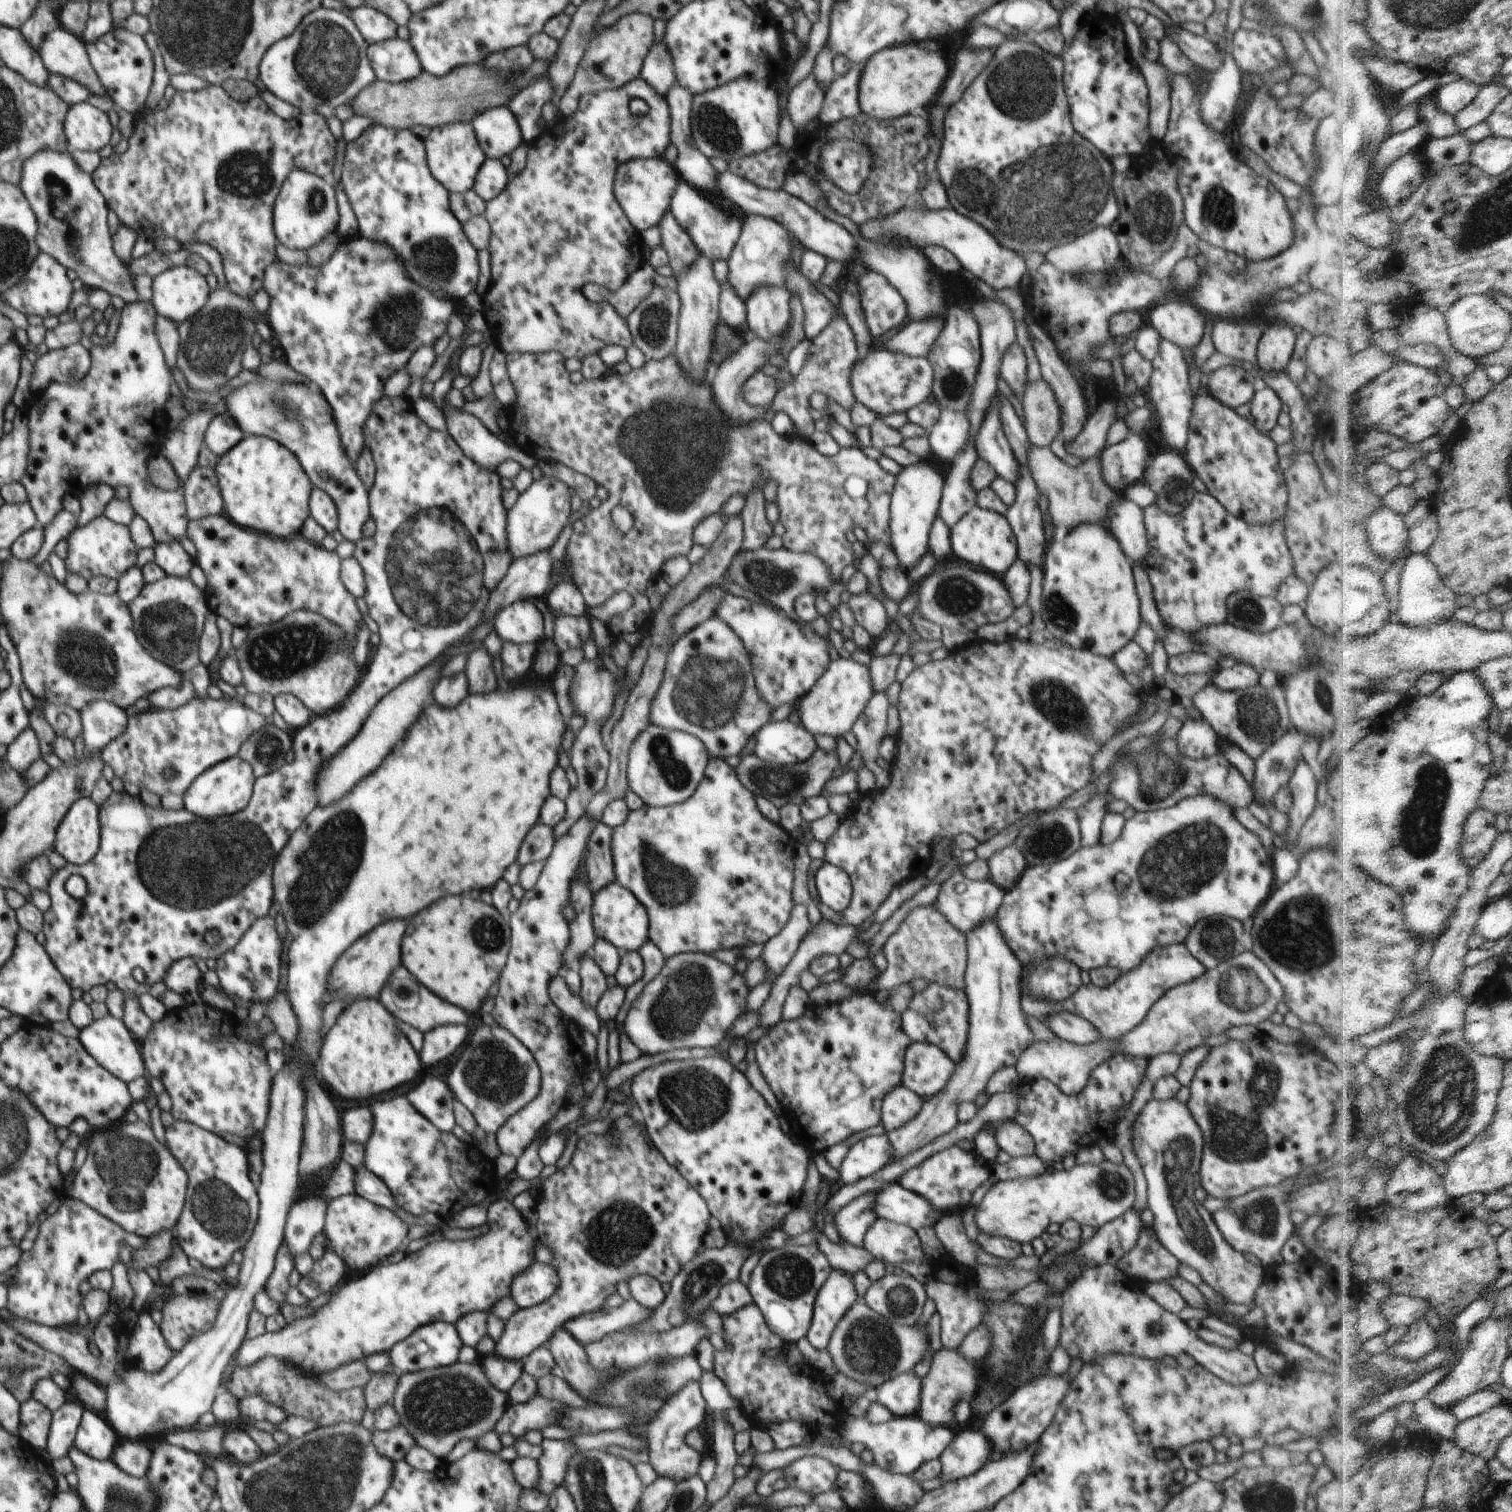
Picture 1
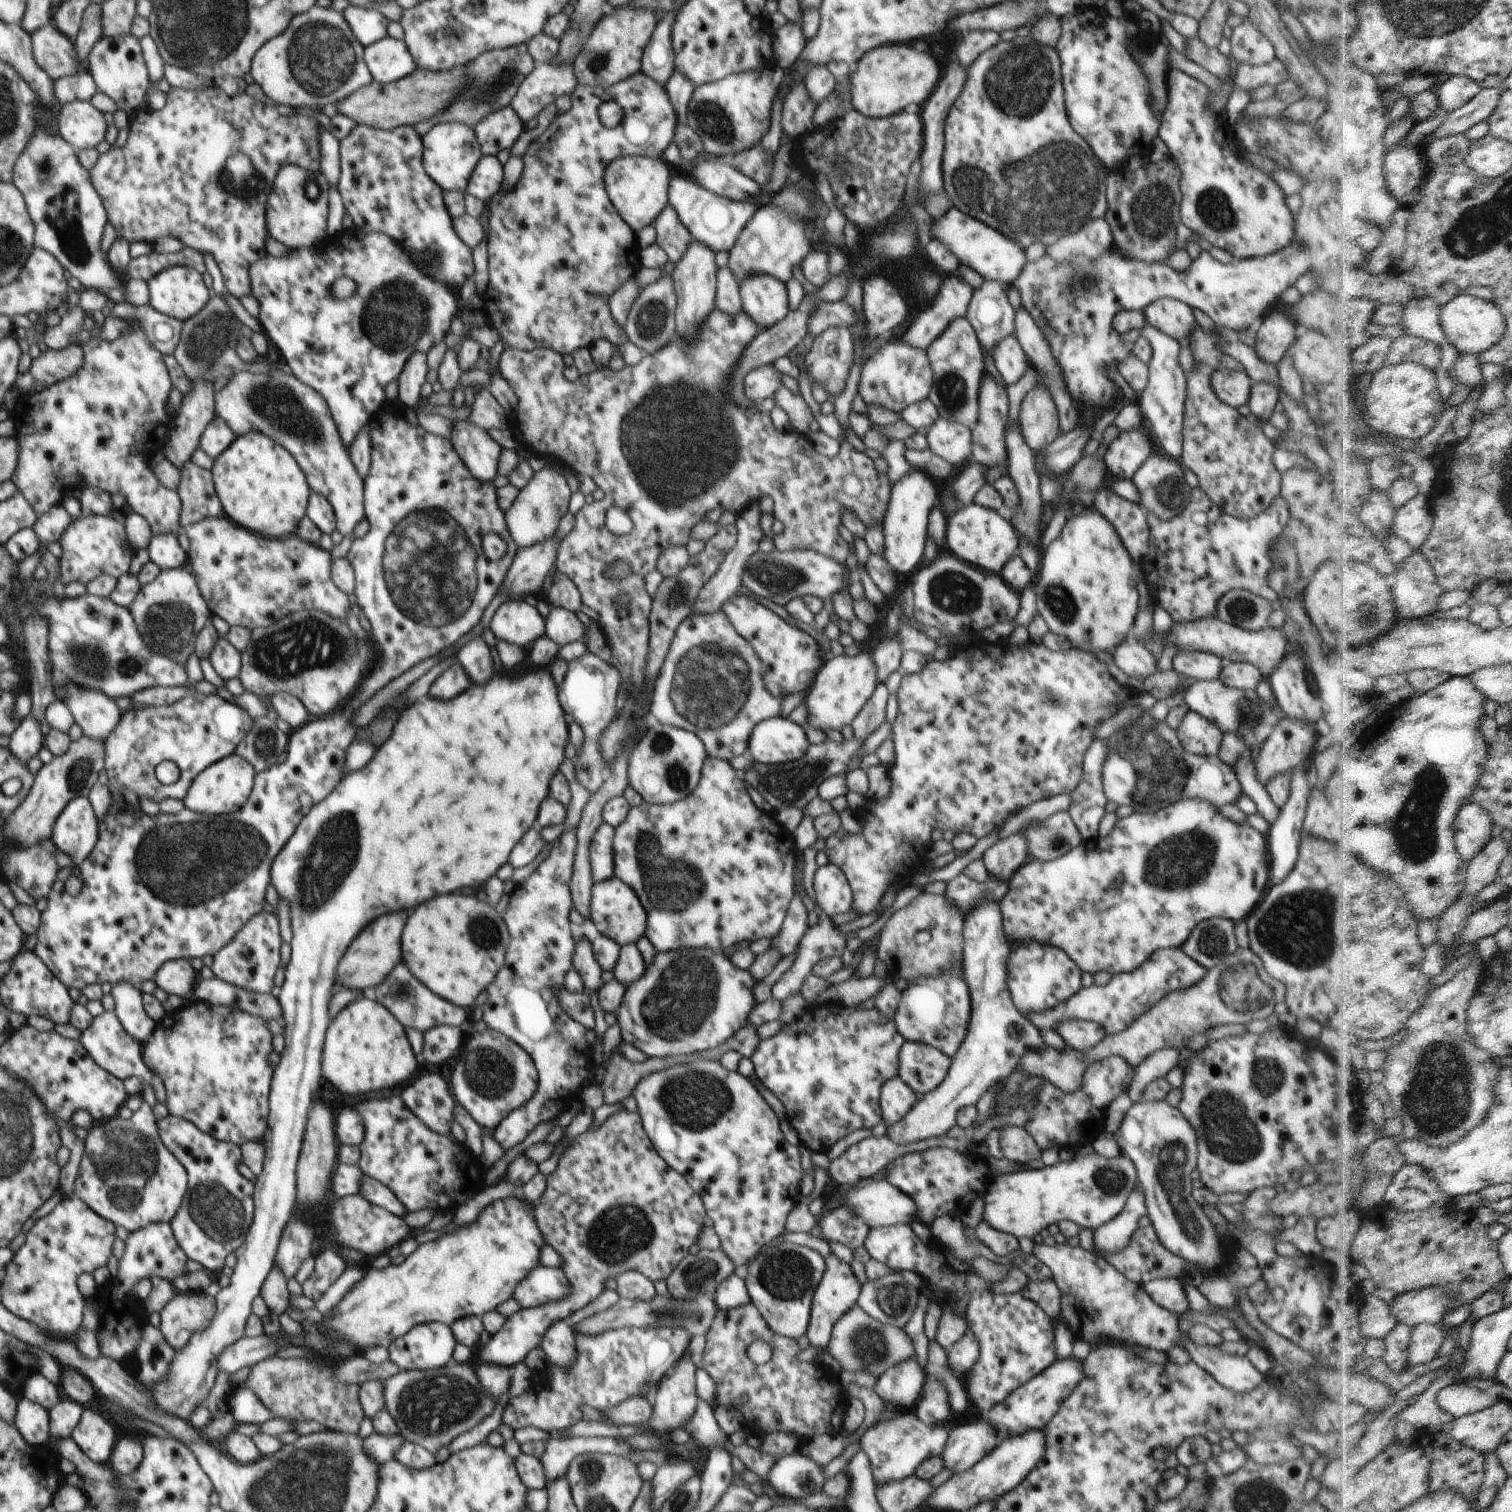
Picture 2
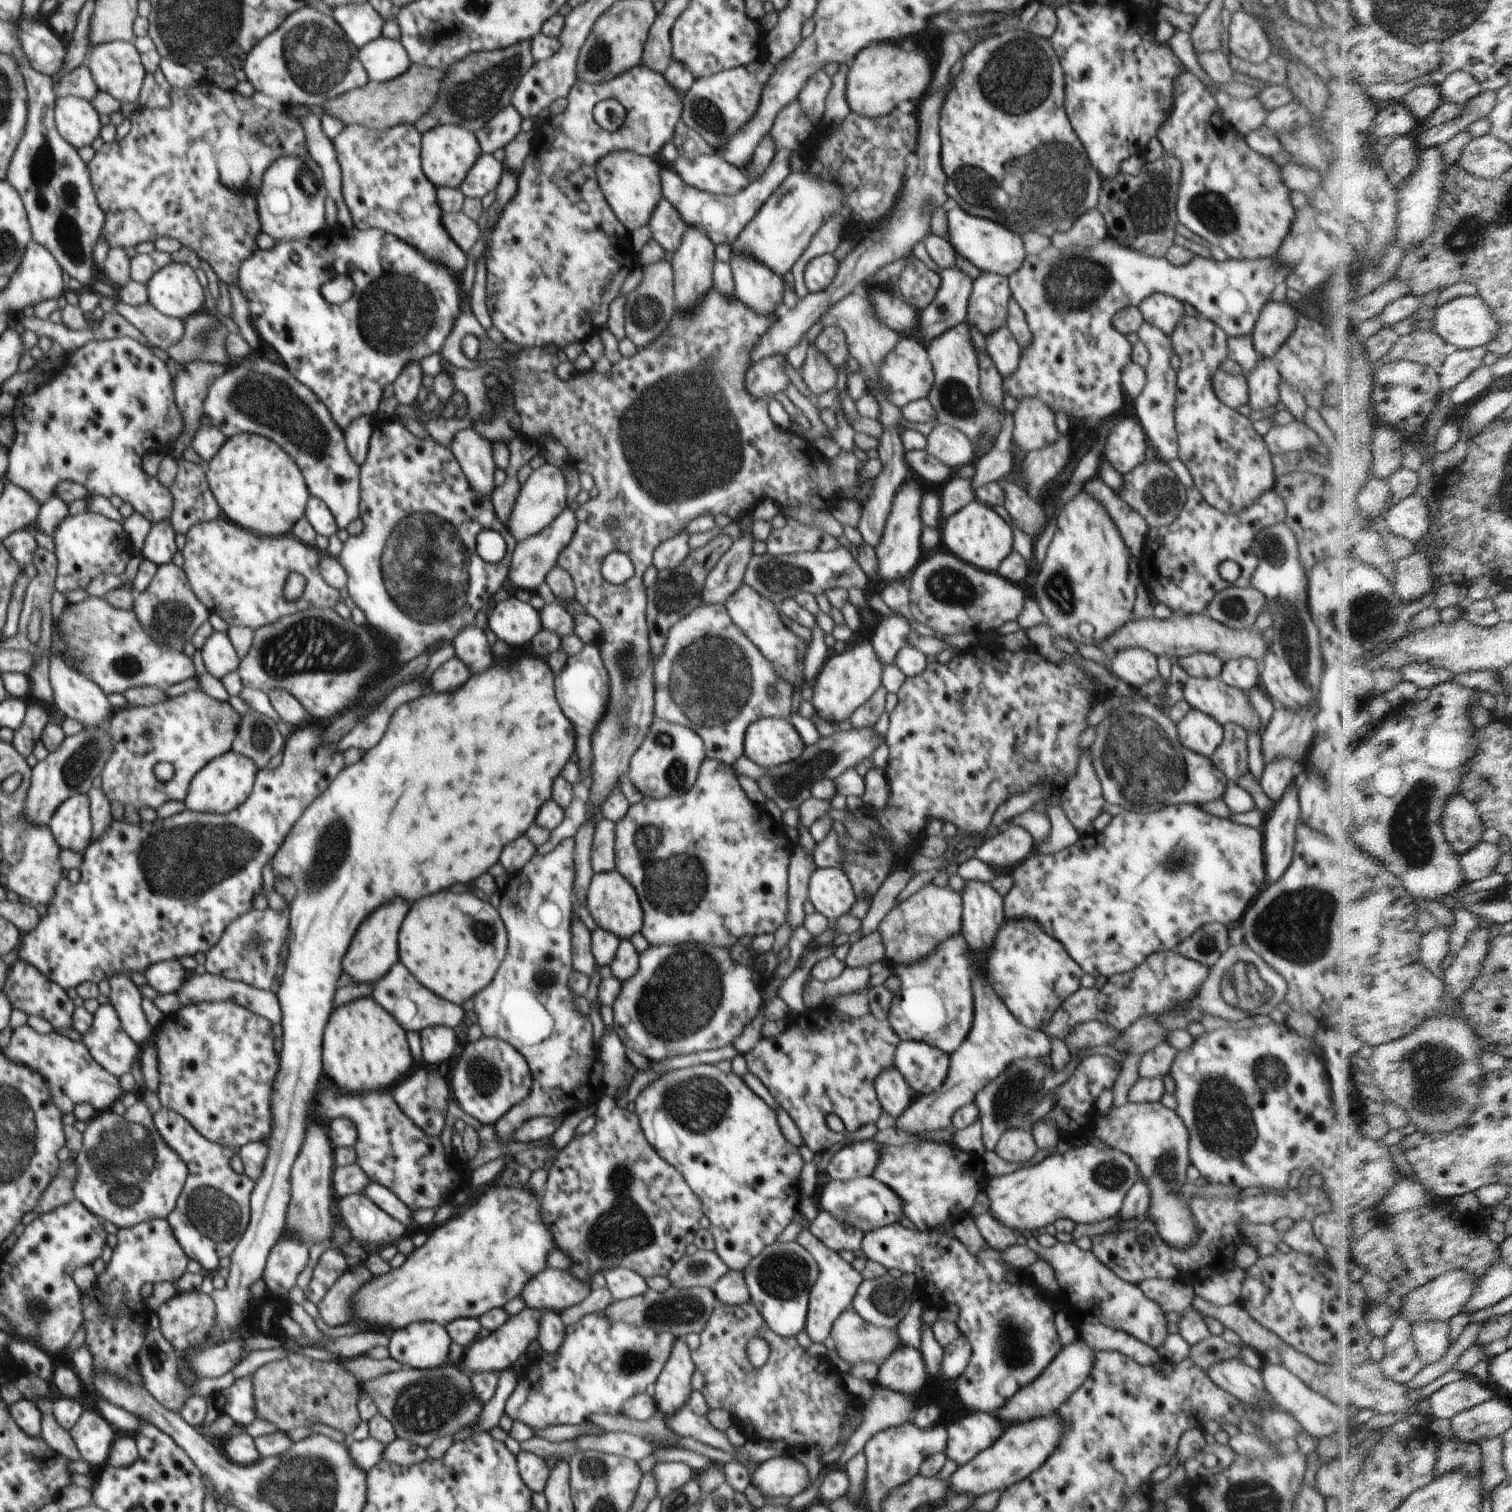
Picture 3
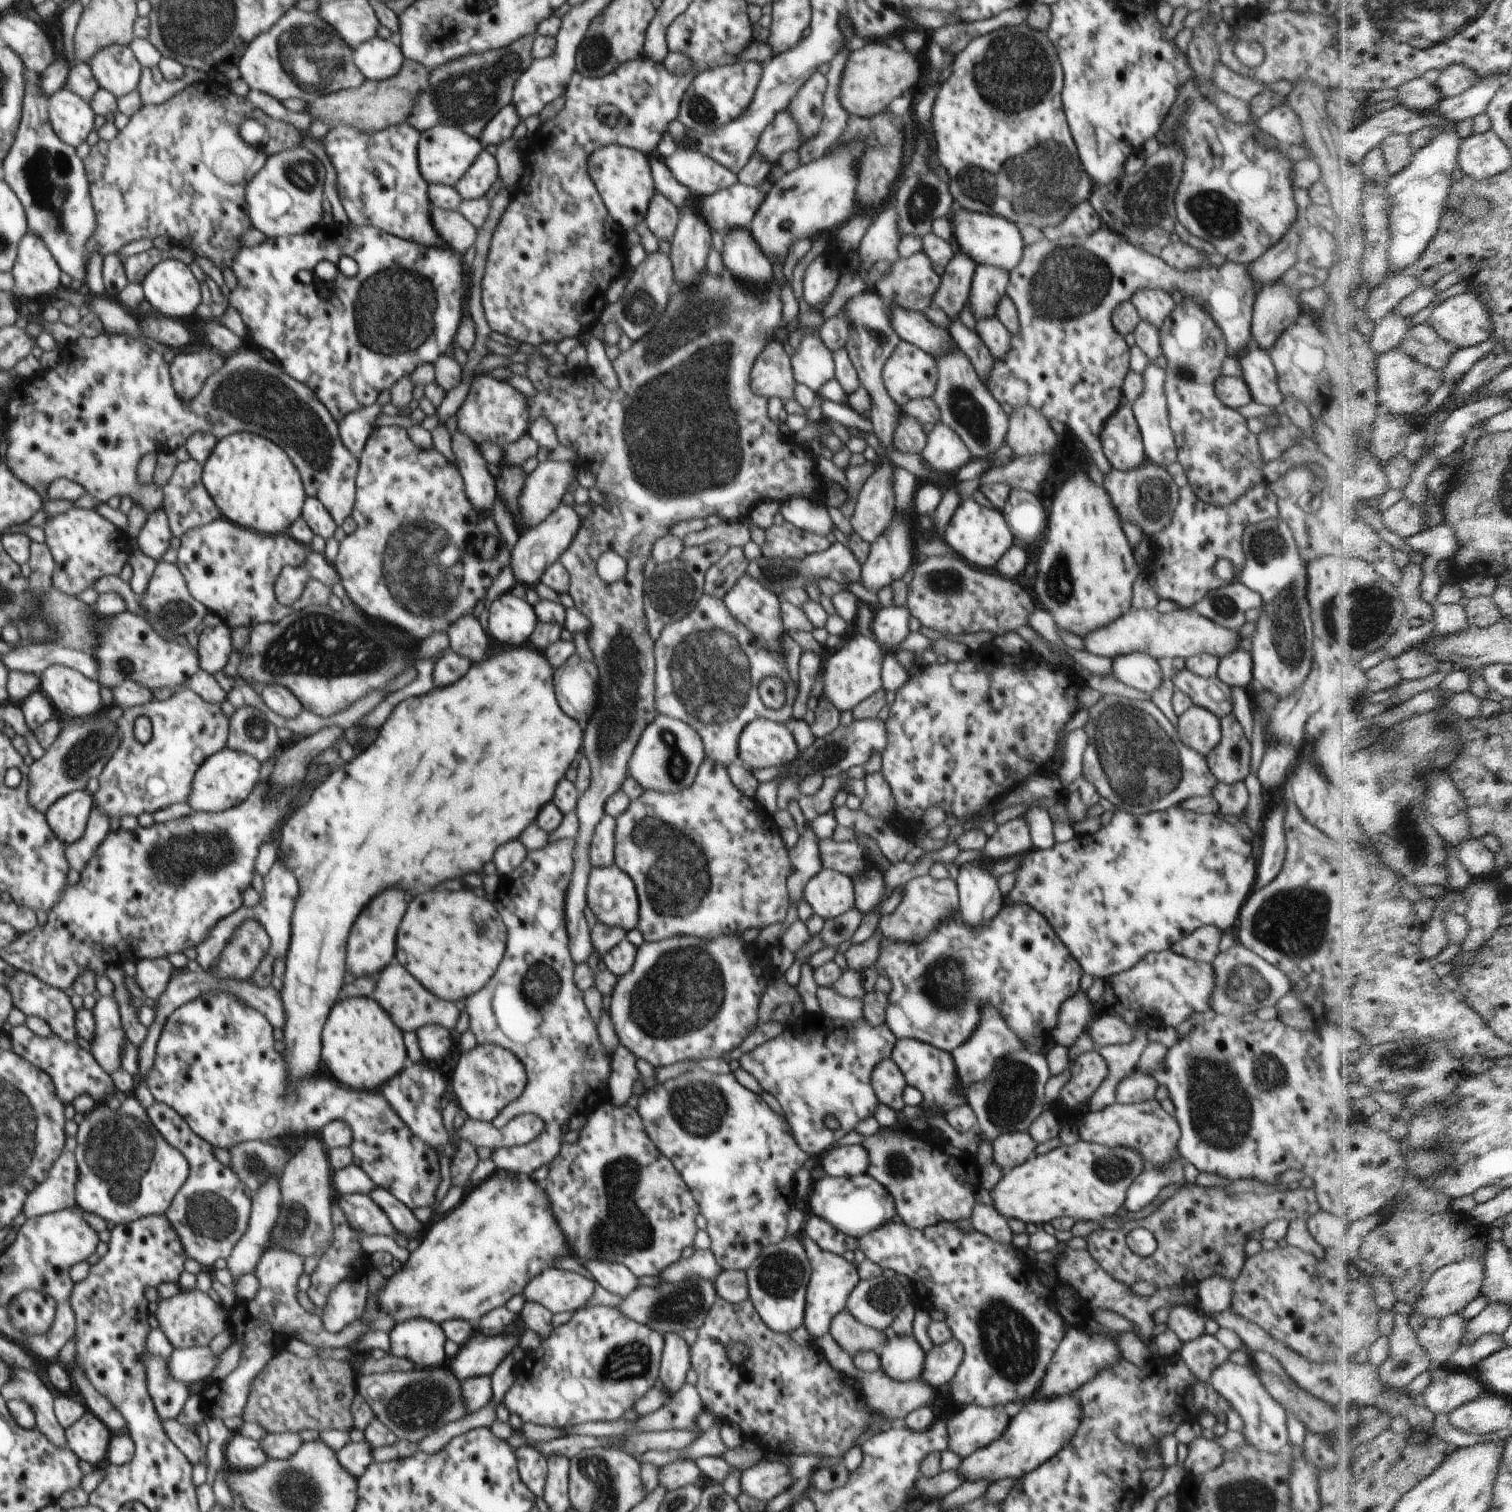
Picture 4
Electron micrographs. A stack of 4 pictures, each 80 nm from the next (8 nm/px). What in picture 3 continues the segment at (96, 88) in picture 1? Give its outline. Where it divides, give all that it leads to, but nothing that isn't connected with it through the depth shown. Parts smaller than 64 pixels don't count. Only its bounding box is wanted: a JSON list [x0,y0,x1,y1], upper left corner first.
[16,17,67,77]

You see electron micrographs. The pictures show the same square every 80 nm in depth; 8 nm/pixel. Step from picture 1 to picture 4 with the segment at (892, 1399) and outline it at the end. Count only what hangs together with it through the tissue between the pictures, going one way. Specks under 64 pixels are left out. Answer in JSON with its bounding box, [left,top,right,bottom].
[879,1330,925,1383]

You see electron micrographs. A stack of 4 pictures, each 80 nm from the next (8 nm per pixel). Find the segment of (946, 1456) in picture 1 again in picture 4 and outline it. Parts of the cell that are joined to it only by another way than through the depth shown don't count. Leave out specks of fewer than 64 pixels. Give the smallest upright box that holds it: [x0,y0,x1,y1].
[946,1405,1012,1459]

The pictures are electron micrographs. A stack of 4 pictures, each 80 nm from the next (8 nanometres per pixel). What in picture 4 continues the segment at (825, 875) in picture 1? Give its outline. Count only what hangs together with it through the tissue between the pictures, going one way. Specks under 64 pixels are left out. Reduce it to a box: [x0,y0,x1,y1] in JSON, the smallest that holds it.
[804,869,855,919]

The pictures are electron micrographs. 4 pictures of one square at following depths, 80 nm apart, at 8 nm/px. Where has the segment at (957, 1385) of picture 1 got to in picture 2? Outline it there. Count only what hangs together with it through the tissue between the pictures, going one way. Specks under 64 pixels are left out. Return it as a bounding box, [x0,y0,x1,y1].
[914,1379,950,1426]

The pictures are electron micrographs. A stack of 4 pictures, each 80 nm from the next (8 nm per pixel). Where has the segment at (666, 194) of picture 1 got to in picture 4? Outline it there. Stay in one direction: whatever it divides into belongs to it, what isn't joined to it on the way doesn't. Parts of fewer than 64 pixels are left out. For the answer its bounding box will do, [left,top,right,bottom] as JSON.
[588,145,656,231]

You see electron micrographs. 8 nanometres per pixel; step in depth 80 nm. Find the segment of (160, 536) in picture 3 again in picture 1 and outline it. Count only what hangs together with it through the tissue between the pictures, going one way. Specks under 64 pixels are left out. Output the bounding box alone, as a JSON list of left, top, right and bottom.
[154,541,194,578]

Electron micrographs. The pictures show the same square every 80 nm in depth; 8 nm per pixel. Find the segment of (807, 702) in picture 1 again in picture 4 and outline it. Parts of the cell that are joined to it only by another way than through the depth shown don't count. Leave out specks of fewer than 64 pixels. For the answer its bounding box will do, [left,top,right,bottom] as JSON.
[820,633,884,714]

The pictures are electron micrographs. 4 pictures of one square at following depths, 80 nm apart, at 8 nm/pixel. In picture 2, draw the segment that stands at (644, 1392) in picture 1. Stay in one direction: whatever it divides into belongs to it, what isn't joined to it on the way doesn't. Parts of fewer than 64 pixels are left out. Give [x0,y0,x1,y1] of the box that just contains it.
[541,1320,576,1368]

